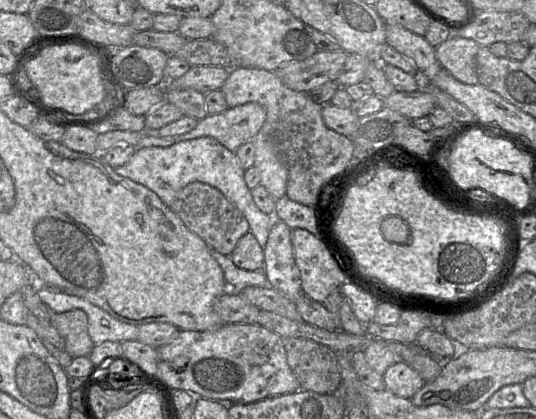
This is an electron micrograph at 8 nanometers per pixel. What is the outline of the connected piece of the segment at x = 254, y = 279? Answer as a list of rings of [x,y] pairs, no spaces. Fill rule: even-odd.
[[[213,249],[211,253],[223,270],[229,291],[238,292],[247,286],[269,287],[264,262],[263,270],[248,271],[238,268],[232,261],[231,255],[224,255]]]

